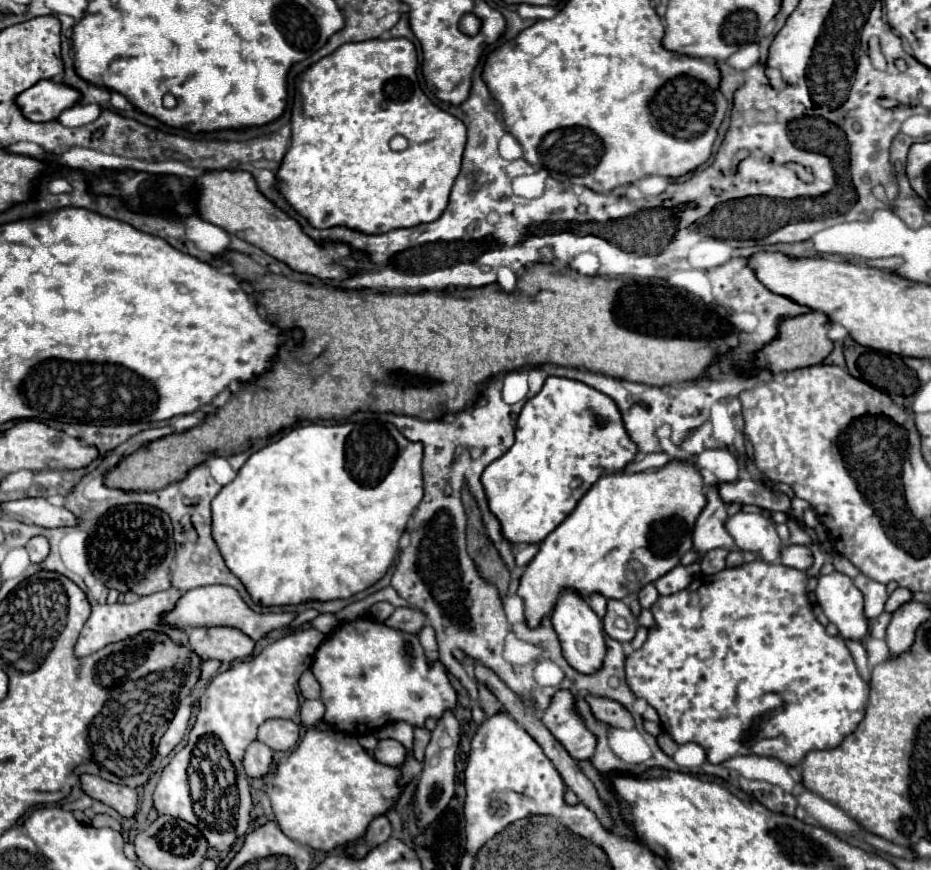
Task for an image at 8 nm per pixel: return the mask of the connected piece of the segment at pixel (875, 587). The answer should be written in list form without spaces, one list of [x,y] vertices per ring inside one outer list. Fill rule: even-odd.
[[[858,574],[854,578],[854,584],[858,586],[858,590],[864,594],[864,614],[868,618],[876,618],[884,612],[884,604],[888,600],[888,592],[886,592],[886,586],[864,576],[864,574]]]

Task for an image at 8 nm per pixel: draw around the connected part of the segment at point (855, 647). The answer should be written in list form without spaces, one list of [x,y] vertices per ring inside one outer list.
[[[846,640],[846,646],[848,646],[848,650],[850,650],[852,656],[854,656],[854,662],[856,662],[856,666],[858,666],[860,676],[868,682],[868,680],[870,680],[870,668],[868,668],[868,656],[866,656],[864,646],[862,646],[860,642],[850,642],[850,640]]]

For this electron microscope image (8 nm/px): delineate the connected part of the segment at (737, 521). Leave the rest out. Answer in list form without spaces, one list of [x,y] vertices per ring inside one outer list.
[[[738,512],[726,520],[726,530],[740,550],[750,550],[756,558],[768,564],[780,558],[782,540],[776,532],[776,526],[762,514]]]

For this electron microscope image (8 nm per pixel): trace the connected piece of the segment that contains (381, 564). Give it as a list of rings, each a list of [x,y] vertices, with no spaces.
[[[358,414],[354,422],[338,426],[308,424],[294,428],[280,440],[254,452],[246,460],[246,464],[238,470],[238,476],[228,486],[224,486],[212,500],[212,538],[220,546],[220,554],[228,570],[246,586],[250,598],[260,606],[294,606],[312,600],[316,602],[344,600],[370,588],[388,572],[388,568],[394,562],[394,556],[398,554],[400,536],[420,500],[422,500],[422,444],[406,440],[390,422],[378,420],[376,414]]]

